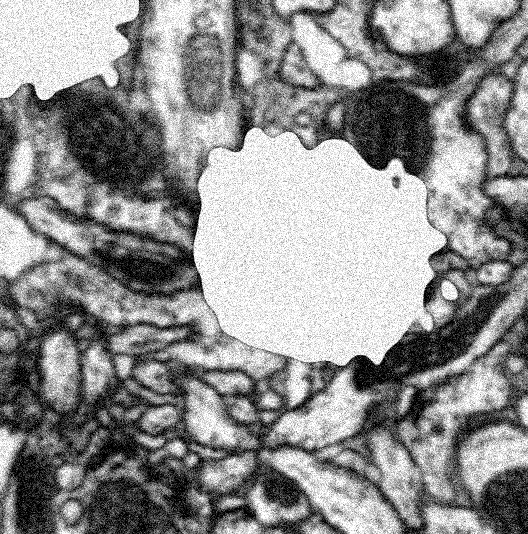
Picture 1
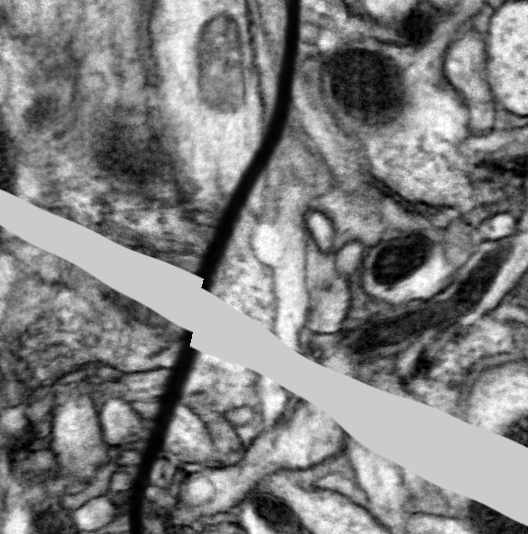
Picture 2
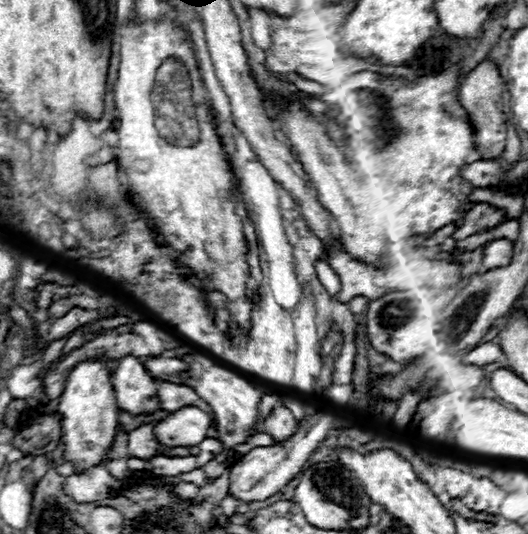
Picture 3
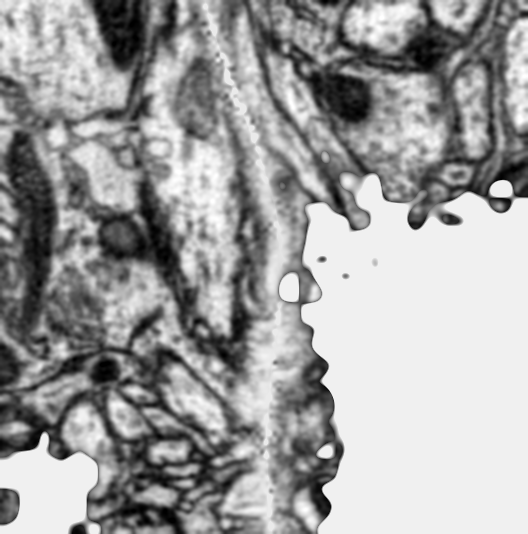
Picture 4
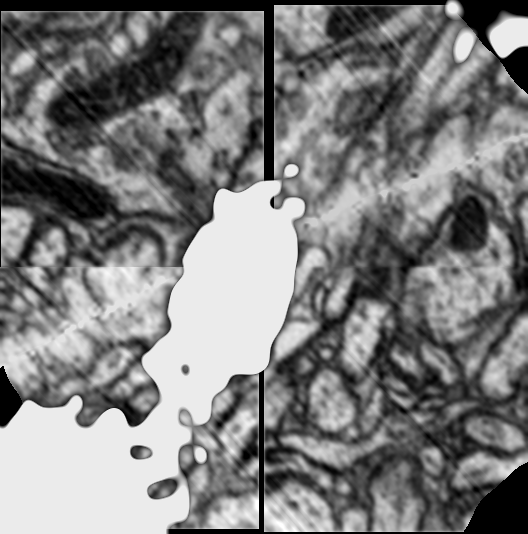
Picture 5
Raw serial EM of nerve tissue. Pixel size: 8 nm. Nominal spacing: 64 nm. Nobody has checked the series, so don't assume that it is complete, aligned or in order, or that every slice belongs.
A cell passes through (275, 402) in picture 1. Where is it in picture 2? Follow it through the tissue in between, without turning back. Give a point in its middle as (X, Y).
(237, 417)

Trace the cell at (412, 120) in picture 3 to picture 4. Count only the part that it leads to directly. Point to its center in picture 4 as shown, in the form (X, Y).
(393, 124)

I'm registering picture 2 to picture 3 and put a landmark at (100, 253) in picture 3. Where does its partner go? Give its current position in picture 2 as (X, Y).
(125, 214)

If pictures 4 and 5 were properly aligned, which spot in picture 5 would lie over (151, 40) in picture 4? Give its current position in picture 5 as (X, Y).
(380, 20)

